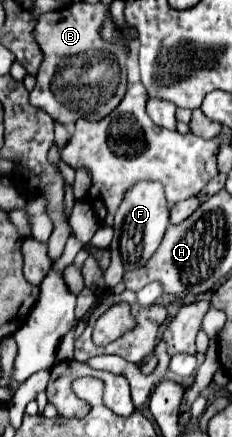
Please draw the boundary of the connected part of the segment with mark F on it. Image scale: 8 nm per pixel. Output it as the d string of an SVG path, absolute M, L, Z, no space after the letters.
M153 180L133 184L125 192L125 196L115 212L115 224L113 224L115 236L109 246L111 248L111 264L103 276L107 288L117 286L121 282L123 272L141 268L153 256L167 226L169 226L169 204L165 200L163 186Z

